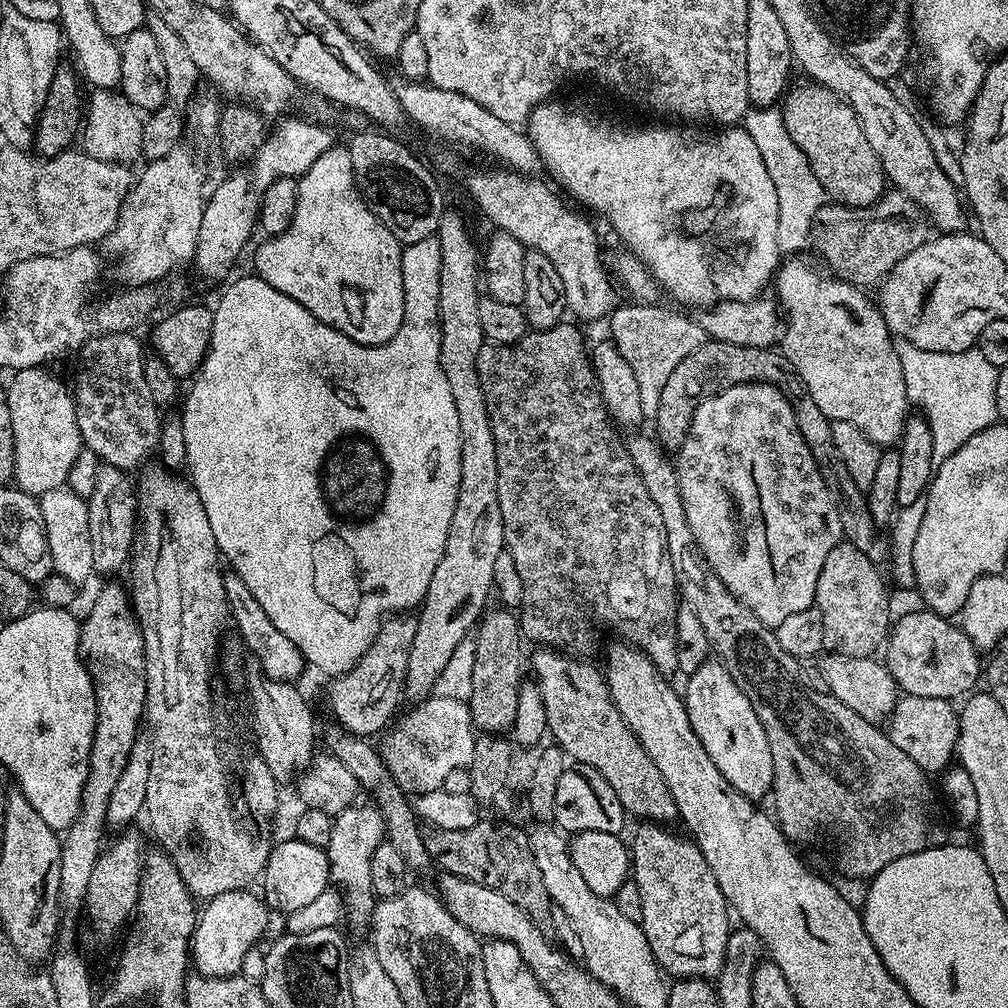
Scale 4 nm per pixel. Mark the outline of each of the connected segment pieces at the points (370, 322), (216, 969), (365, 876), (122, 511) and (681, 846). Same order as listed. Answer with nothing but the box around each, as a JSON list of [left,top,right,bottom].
[[255,146,404,344],[190,890,269,976],[326,802,386,929],[88,464,138,574],[630,822,730,980]]

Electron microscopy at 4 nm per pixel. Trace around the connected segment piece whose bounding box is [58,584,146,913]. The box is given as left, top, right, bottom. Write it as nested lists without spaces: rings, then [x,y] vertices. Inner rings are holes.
[[[108,584],[92,600],[88,608],[88,617],[83,617],[80,625],[80,657],[92,675],[92,685],[96,688],[96,725],[94,742],[88,755],[88,777],[82,790],[82,802],[76,821],[63,833],[60,842],[60,899],[59,907],[68,912],[80,912],[86,898],[86,886],[90,886],[90,874],[94,874],[94,862],[100,857],[102,843],[100,839],[106,833],[106,806],[110,806],[110,794],[114,794],[114,785],[125,769],[132,748],[138,742],[136,736],[142,732],[144,703],[146,702],[146,658],[144,657],[144,639],[140,633],[140,621],[136,619],[129,593],[120,584]]]

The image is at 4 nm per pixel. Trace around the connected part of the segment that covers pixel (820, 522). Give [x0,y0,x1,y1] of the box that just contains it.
[674,384,842,630]

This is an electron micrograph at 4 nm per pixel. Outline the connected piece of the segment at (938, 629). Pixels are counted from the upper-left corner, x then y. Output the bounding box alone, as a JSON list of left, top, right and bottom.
[882,610,982,701]

